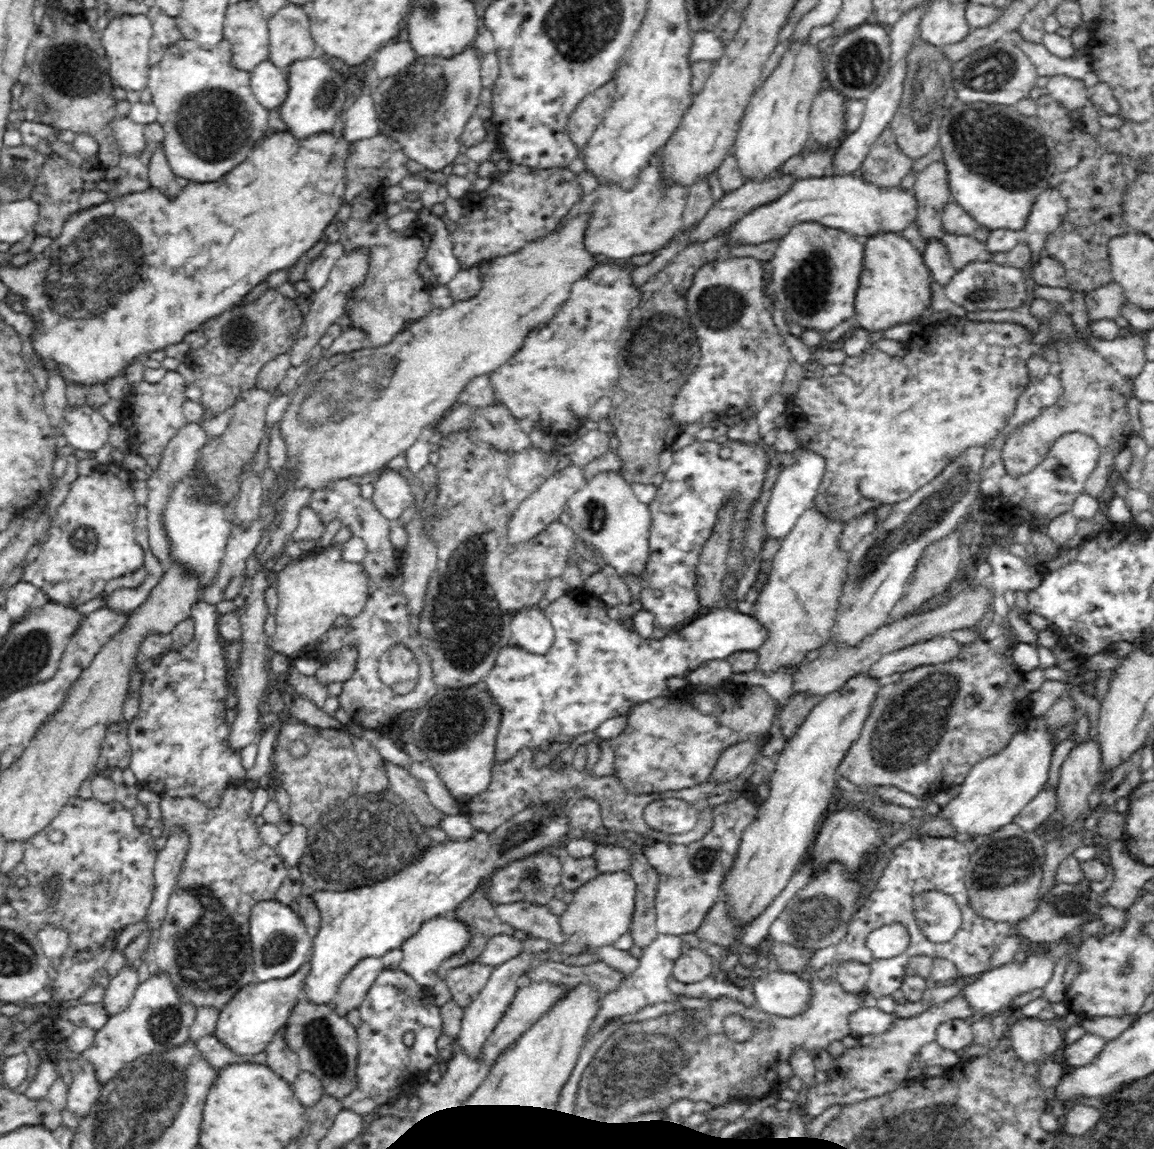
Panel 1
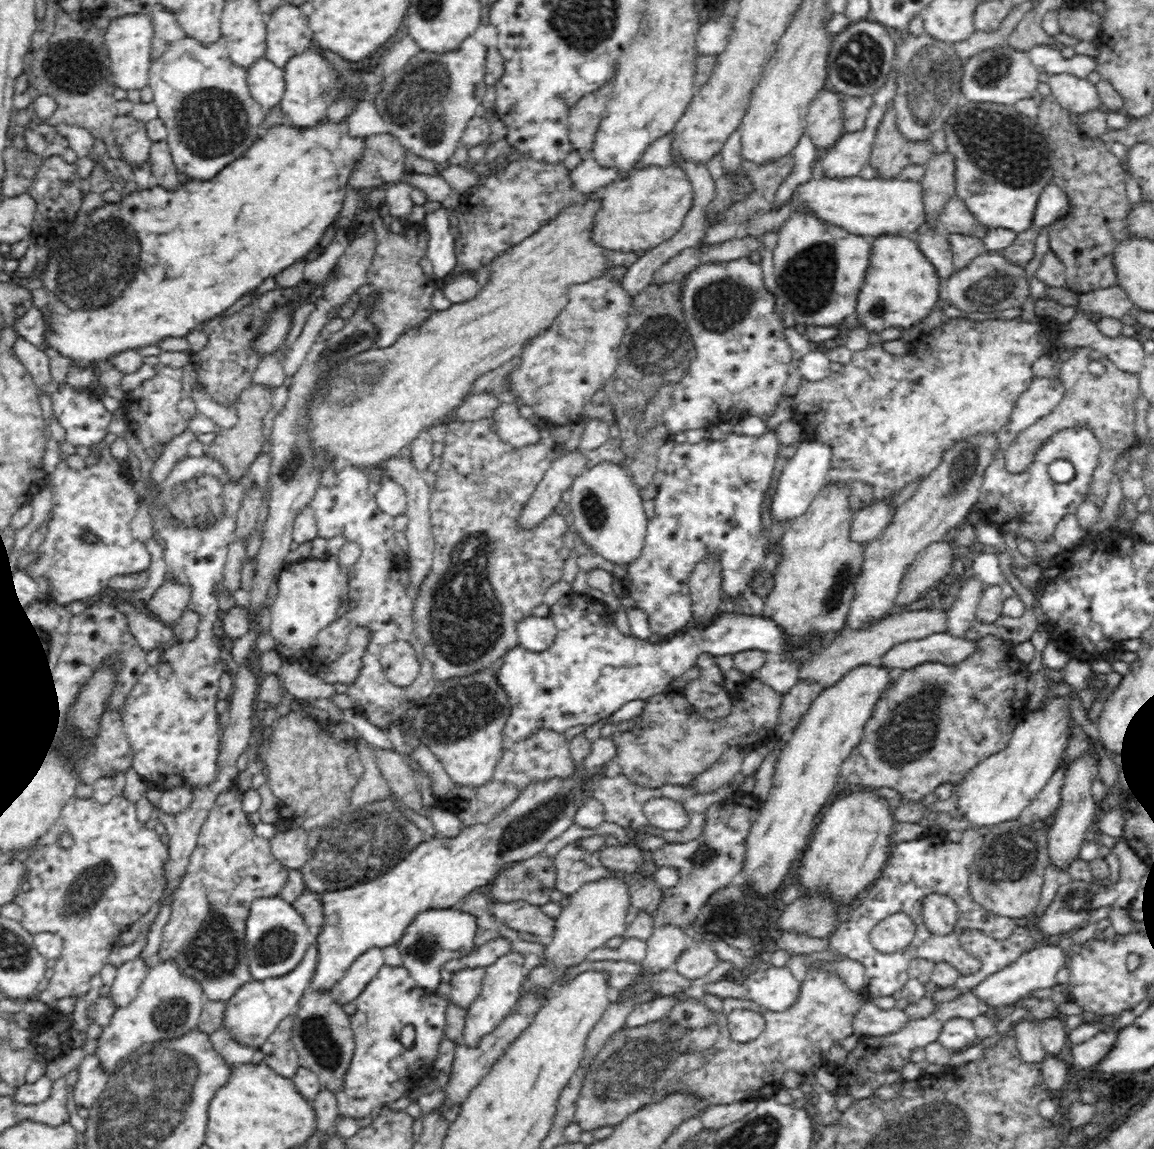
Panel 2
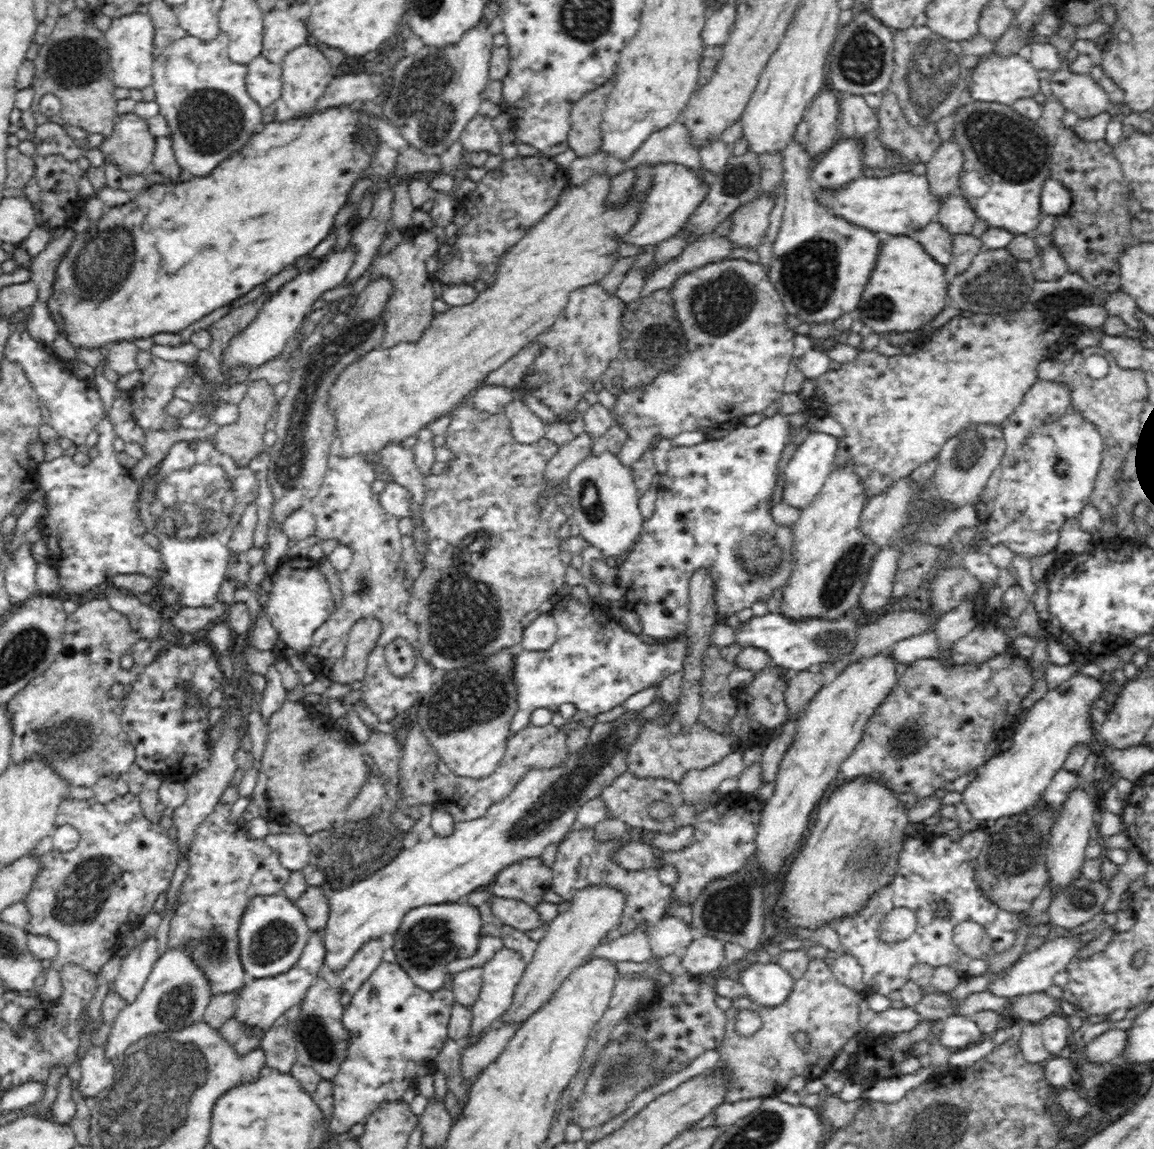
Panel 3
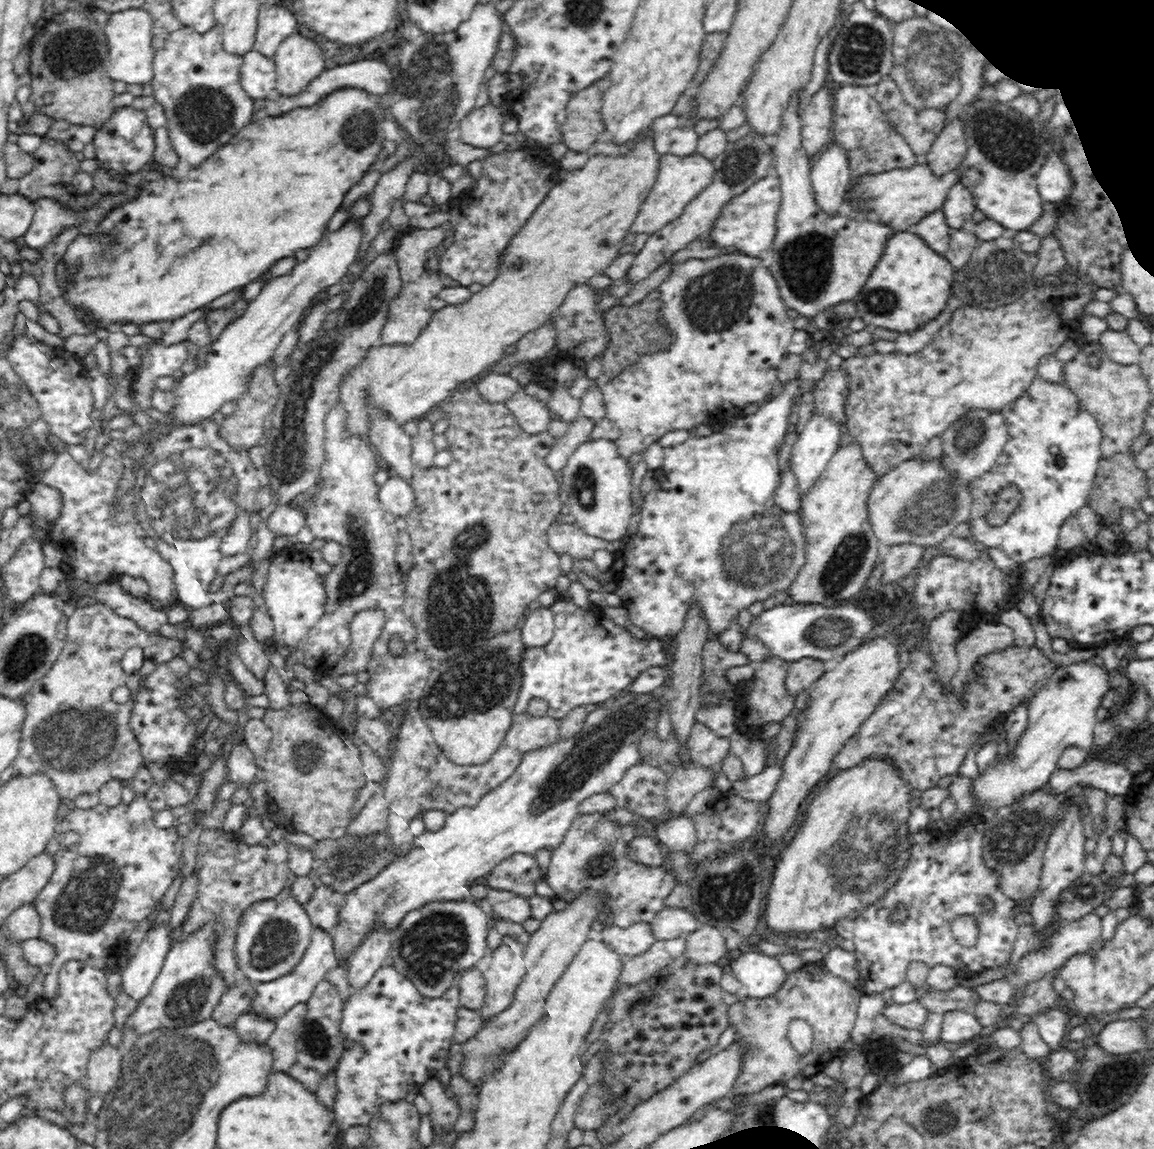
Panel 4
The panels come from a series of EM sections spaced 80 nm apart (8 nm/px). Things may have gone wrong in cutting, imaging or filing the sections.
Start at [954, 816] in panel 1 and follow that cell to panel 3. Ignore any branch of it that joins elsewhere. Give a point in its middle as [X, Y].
[1012, 783]

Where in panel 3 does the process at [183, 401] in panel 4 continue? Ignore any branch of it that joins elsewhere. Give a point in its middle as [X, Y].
[266, 339]

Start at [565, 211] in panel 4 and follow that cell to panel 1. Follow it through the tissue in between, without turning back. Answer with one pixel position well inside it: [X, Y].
[372, 403]

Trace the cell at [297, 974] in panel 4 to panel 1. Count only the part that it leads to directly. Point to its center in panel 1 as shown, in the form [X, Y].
[247, 1025]

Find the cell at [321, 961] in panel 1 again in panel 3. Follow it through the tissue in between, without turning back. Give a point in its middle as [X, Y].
[540, 812]

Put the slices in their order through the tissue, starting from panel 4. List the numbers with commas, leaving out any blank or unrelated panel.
4, 3, 2, 1

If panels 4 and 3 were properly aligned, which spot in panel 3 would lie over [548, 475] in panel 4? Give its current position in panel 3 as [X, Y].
[551, 480]

